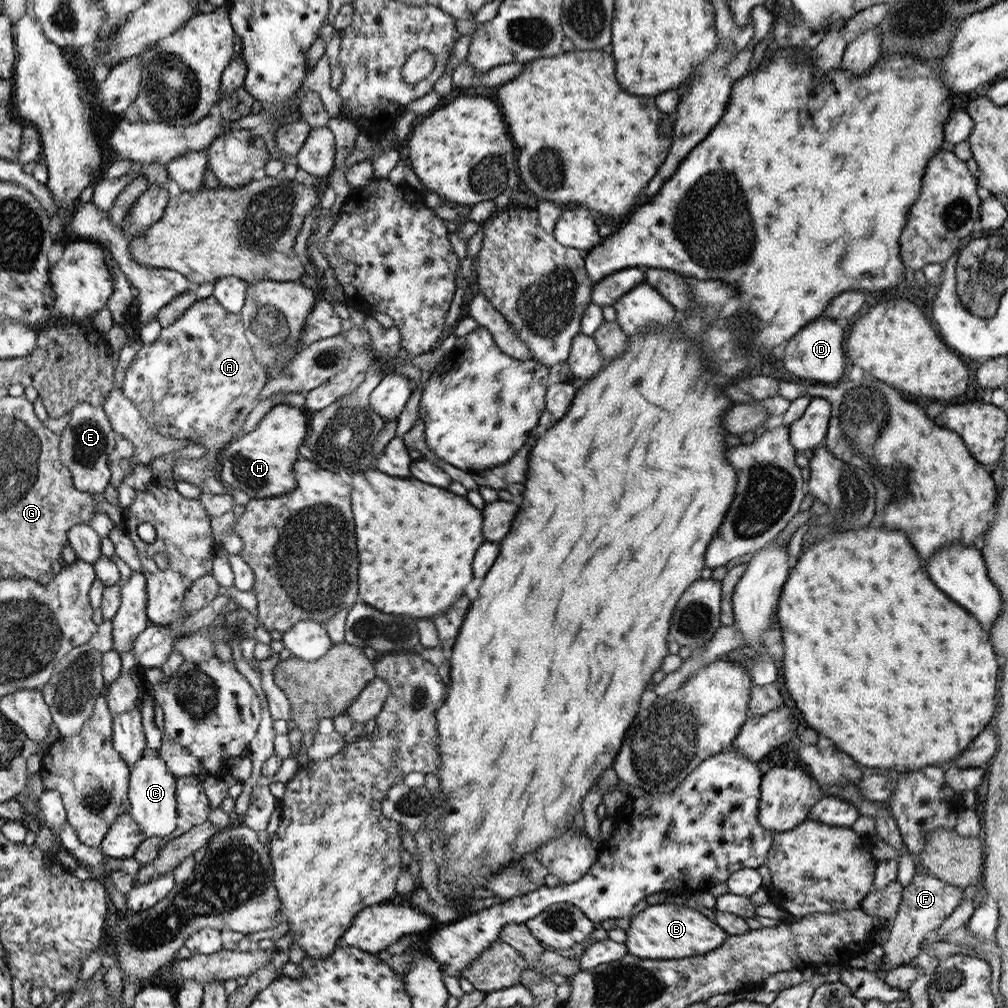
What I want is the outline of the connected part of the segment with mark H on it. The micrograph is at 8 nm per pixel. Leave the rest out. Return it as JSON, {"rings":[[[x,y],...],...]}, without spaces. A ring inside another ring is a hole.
{"rings":[[[283,402],[272,407],[254,430],[220,450],[217,461],[220,465],[219,479],[228,490],[242,490],[251,498],[268,498],[292,492],[297,487],[293,468],[300,458],[299,446],[309,434],[306,419],[304,411],[298,410],[298,407],[284,406]]]}

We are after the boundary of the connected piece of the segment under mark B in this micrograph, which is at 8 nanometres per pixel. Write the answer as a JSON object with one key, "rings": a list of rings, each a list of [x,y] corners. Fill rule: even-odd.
{"rings":[[[676,903],[648,905],[634,915],[629,925],[630,928],[625,931],[628,936],[625,944],[630,944],[629,954],[648,960],[670,960],[703,955],[716,950],[729,938],[718,924],[714,924],[704,914]]]}

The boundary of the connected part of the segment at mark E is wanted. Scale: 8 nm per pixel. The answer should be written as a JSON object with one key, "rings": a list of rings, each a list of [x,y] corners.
{"rings":[[[80,402],[72,408],[70,421],[62,430],[59,458],[70,471],[73,485],[78,490],[94,495],[102,493],[105,486],[108,486],[111,479],[108,456],[114,450],[118,439],[119,436],[113,430],[102,406],[96,407],[90,403]]]}

